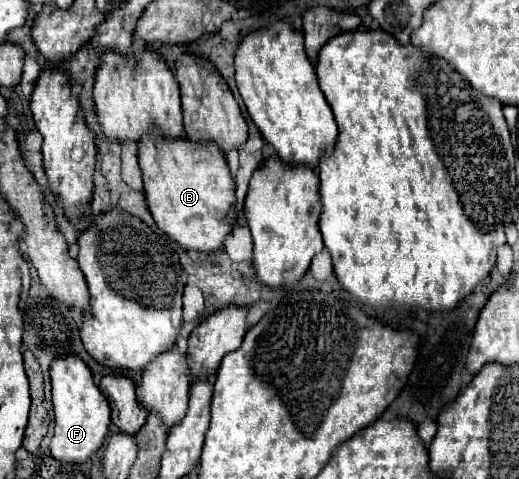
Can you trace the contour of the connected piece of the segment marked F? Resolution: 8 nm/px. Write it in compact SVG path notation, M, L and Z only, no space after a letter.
M78 356L54 358L50 364L50 382L52 382L52 404L54 404L54 436L50 442L52 456L62 462L84 462L88 460L104 442L110 426L110 404L100 388L94 384L92 372L86 362Z

